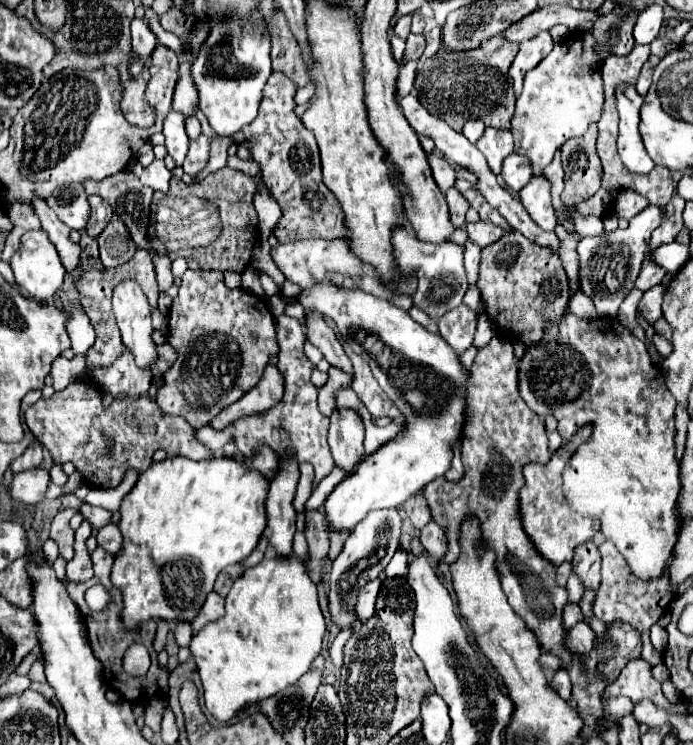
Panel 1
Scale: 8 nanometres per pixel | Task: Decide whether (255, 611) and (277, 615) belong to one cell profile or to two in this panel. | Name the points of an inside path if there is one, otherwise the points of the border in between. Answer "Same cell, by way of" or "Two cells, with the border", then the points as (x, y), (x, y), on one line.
Same cell, by way of (266, 609)

